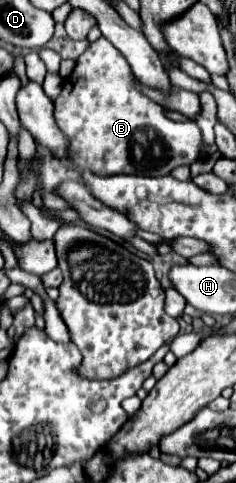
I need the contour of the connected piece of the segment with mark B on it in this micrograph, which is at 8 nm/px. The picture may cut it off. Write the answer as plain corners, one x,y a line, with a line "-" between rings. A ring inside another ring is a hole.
100,38
98,42
90,44
86,52
76,60
74,72
66,78
70,82
64,84
60,96
54,100
54,118
56,126
62,130
62,134
68,140
68,154
66,158
54,156
46,146
36,144
36,154
34,158
26,164
26,170
18,172
20,182
16,186
16,204
32,202
32,194
36,192
38,184
42,188
42,194
56,192
56,186
60,182
82,182
82,172
88,170
92,174
100,176
114,176
114,174
138,174
138,176
164,176
170,174
172,168
180,164
192,164
200,158
200,154
214,154
216,146
206,146
202,142
200,130
194,122
172,122
164,116
162,106
152,102
146,94
140,94
136,90
136,78
124,60
124,56
106,40

